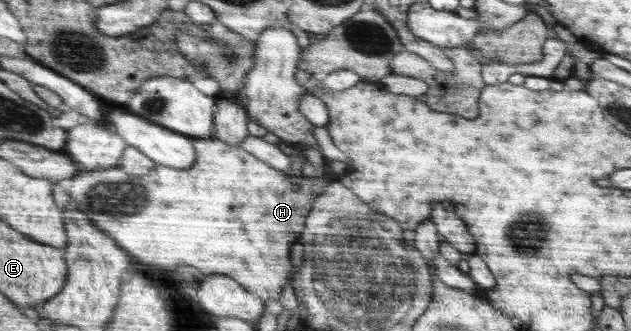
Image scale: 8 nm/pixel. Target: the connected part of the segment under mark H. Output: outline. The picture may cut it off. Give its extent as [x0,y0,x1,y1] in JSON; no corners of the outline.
[65,137,333,301]

